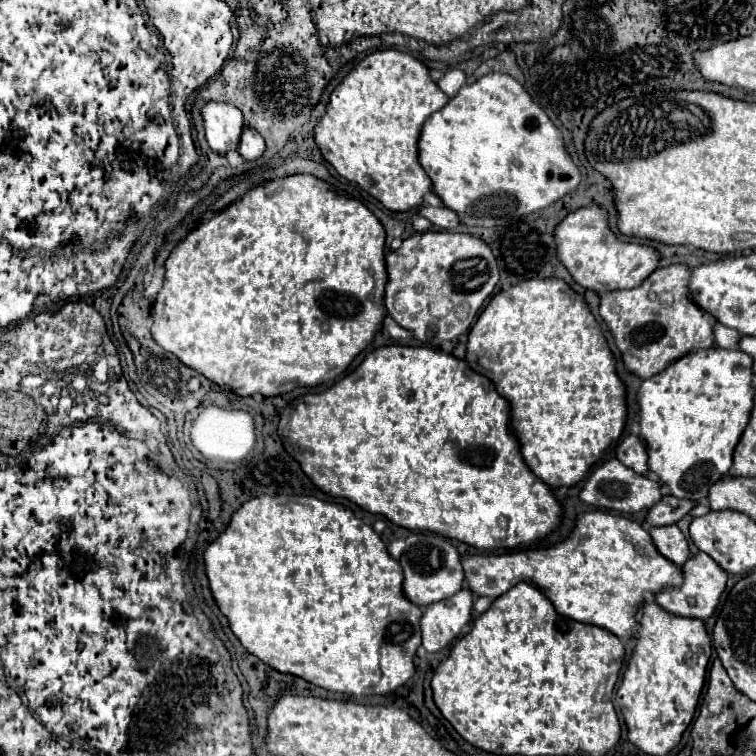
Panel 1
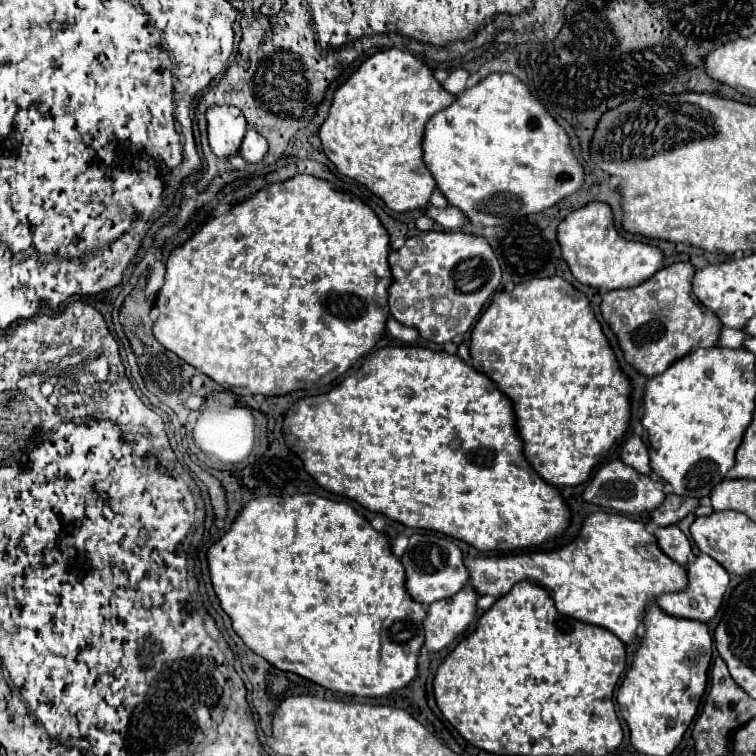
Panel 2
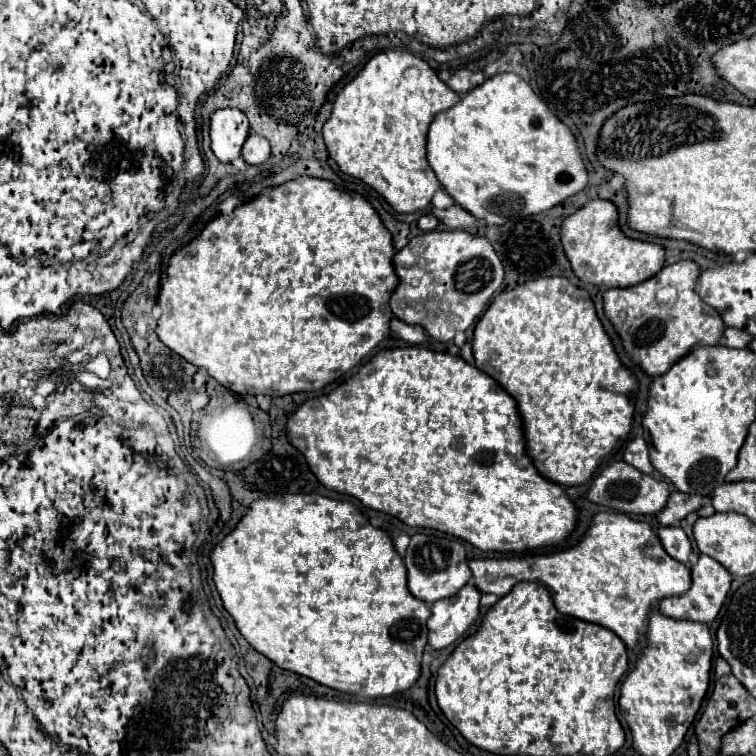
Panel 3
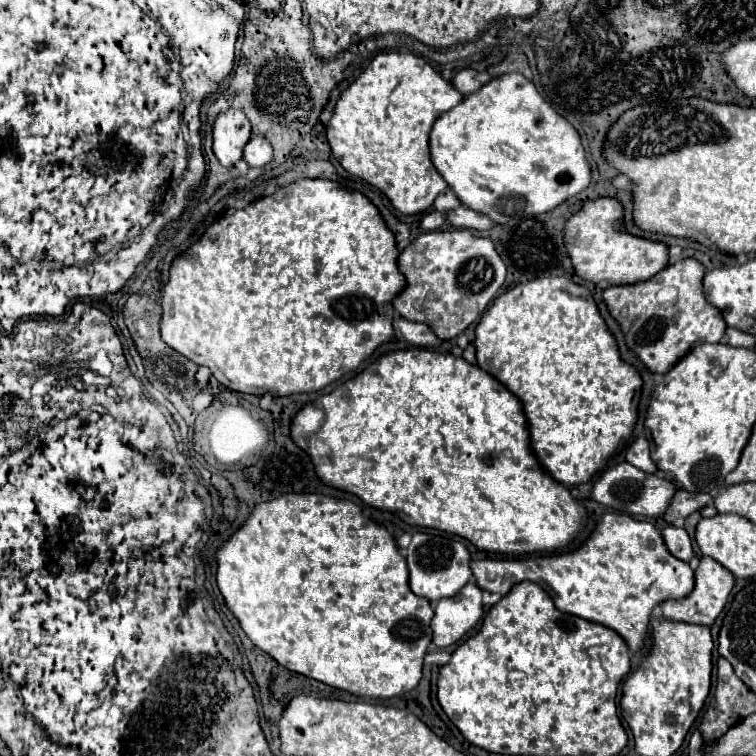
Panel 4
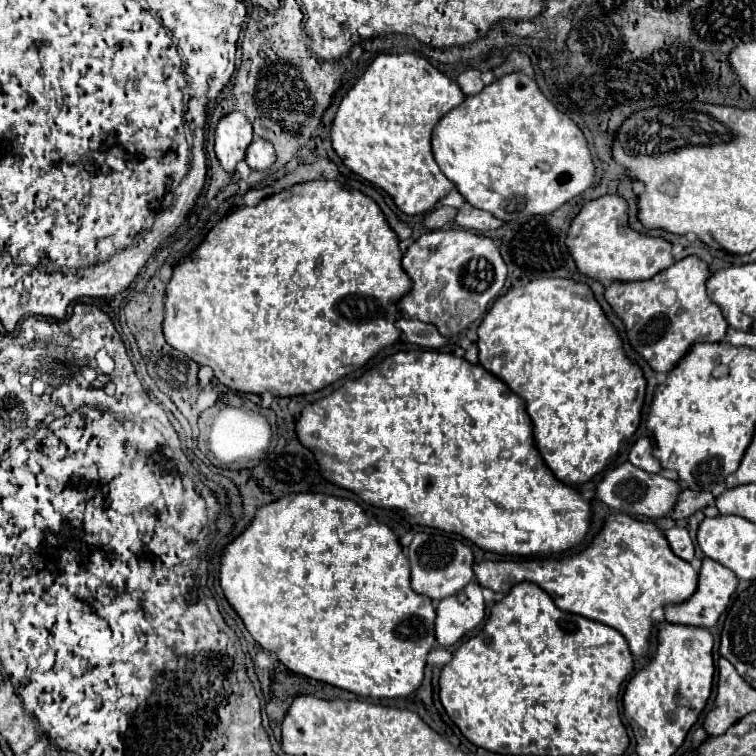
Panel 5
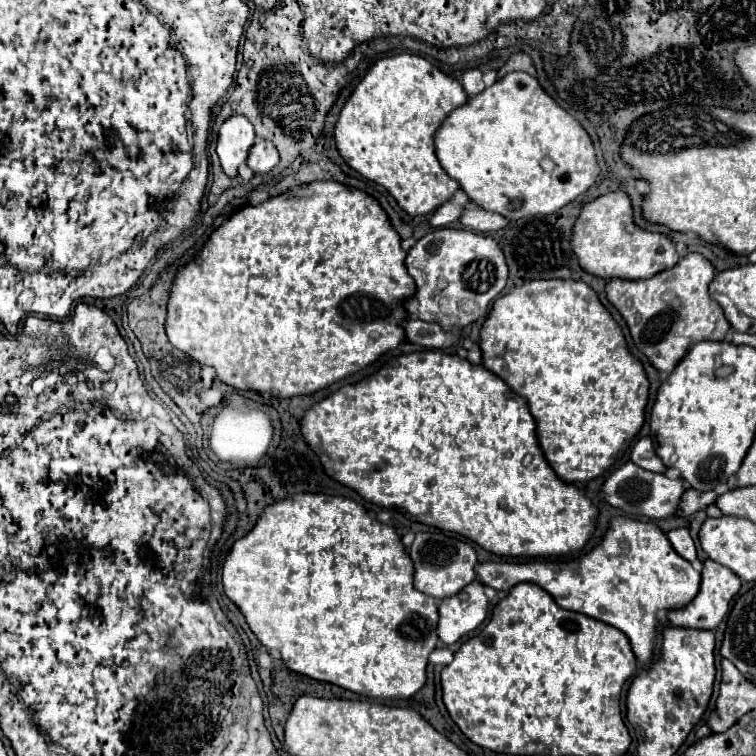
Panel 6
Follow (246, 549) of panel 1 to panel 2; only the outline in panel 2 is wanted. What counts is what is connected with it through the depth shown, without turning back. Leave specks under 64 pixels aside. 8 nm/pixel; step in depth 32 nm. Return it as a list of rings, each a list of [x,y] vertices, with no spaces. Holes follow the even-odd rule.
[[[318,494],[275,495],[266,498],[256,498],[244,506],[244,510],[234,520],[232,528],[208,550],[208,564],[210,564],[210,578],[214,590],[220,598],[224,612],[232,618],[232,626],[236,634],[244,640],[244,644],[256,652],[258,656],[266,658],[272,666],[294,672],[304,676],[328,690],[344,692],[352,696],[390,696],[396,690],[406,688],[418,674],[418,658],[424,646],[424,616],[426,606],[412,600],[406,590],[406,572],[398,556],[394,556],[390,548],[390,540],[386,534],[374,530],[348,502],[336,502],[322,498]]]

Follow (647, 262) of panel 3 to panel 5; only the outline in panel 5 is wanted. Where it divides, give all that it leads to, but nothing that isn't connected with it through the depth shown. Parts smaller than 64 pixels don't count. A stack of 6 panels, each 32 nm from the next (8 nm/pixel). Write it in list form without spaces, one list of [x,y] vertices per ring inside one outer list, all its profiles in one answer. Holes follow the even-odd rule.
[[[606,194],[586,202],[580,214],[572,220],[566,242],[578,270],[596,280],[646,280],[676,262],[668,240],[640,234],[628,226],[628,202],[620,194]]]

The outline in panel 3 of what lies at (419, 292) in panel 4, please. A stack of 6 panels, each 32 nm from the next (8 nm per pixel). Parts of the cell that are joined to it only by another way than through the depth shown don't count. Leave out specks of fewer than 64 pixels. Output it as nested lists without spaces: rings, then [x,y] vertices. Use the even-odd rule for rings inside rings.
[[[466,230],[418,234],[396,252],[394,266],[400,284],[390,298],[392,312],[408,324],[424,326],[436,342],[450,342],[456,332],[464,332],[474,324],[504,282],[504,266],[490,240]]]

